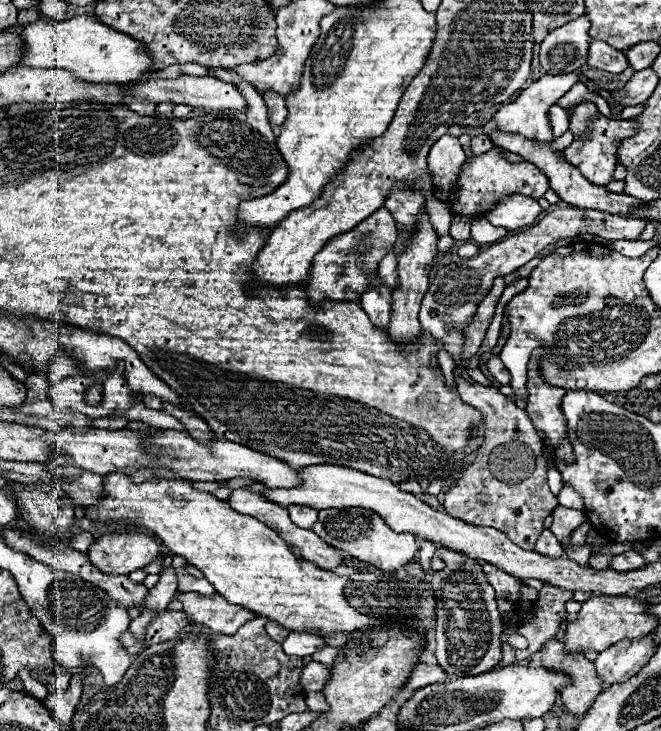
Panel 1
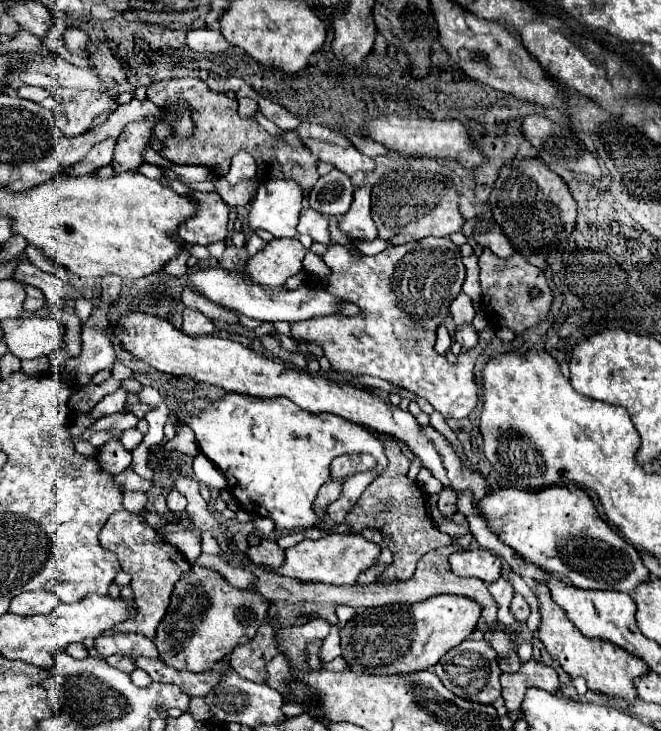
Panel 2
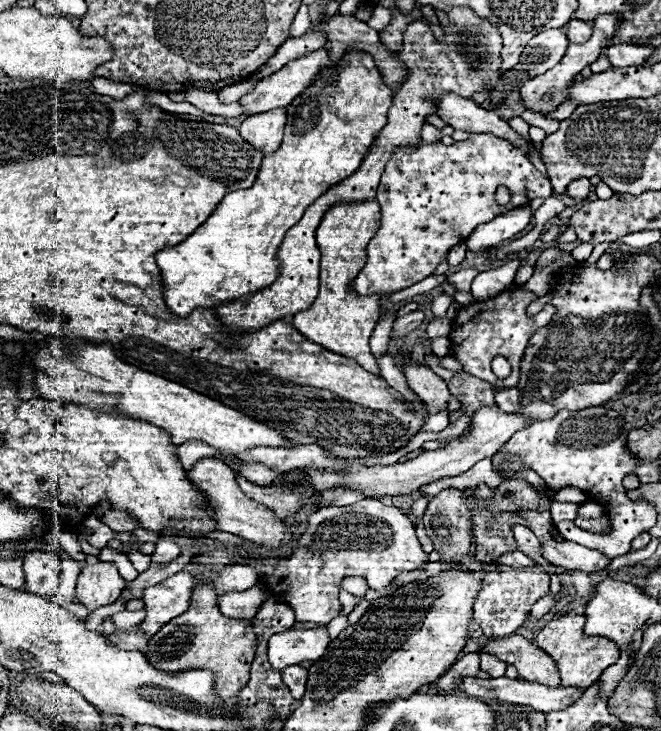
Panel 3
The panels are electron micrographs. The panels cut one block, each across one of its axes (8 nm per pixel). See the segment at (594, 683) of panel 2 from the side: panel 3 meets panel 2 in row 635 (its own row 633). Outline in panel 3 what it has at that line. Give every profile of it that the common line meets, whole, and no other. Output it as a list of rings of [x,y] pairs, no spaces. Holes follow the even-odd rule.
[[[562,616],[552,620],[534,638],[534,644],[542,648],[556,662],[560,674],[560,686],[562,688],[578,686],[582,688],[582,692],[592,682],[596,682],[598,676],[604,672],[604,668],[612,666],[620,656],[620,650],[612,640],[598,638],[598,636],[584,636],[584,622],[586,622],[584,616]]]

